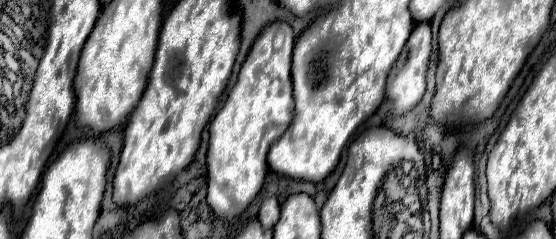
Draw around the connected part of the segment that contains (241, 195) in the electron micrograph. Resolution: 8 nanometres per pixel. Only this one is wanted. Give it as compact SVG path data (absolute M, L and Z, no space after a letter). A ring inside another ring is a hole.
M272 22L256 38L248 52L238 82L230 90L224 106L210 122L210 146L208 146L208 206L216 216L224 220L238 218L258 196L268 164L266 154L272 142L276 142L292 122L294 98L292 98L292 48L294 32L286 22ZM282 36L280 44L276 38Z

